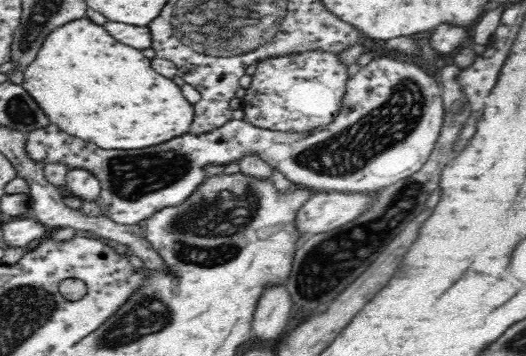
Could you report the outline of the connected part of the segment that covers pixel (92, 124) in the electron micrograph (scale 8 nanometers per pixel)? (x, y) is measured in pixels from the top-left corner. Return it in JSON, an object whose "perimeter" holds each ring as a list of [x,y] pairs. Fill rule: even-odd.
{"perimeter":[[[91,19],[69,21],[51,31],[35,61],[23,72],[23,79],[20,85],[49,116],[50,123],[57,123],[69,135],[91,141],[101,149],[141,149],[157,145],[187,133],[193,121],[194,105],[185,101],[181,88],[155,73],[151,59],[139,49],[123,45],[105,27],[95,25]]]}

